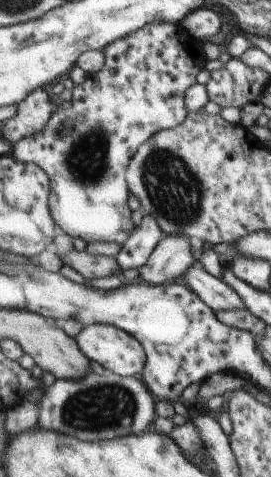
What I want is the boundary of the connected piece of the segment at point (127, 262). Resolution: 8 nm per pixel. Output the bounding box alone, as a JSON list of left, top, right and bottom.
[114,212,166,271]

